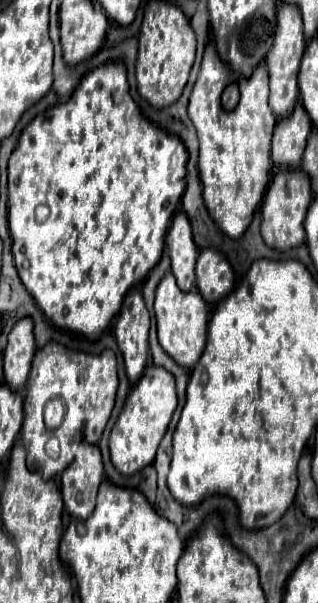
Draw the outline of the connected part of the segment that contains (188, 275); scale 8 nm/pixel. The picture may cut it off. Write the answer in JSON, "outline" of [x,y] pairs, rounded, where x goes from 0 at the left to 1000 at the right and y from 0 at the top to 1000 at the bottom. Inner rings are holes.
{"outline":[[[557,353],[538,367],[531,386],[519,393],[519,410],[531,413],[538,426],[538,449],[557,459],[557,469],[575,483],[607,479],[613,473],[613,430],[619,430],[619,406],[607,406],[601,393],[601,370],[582,353]]]}

